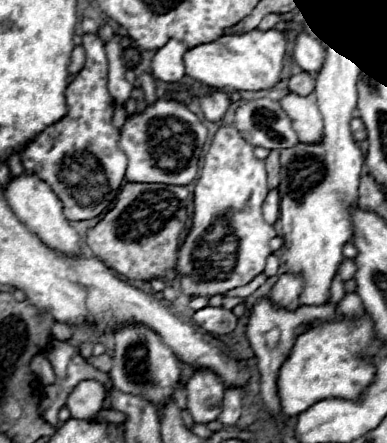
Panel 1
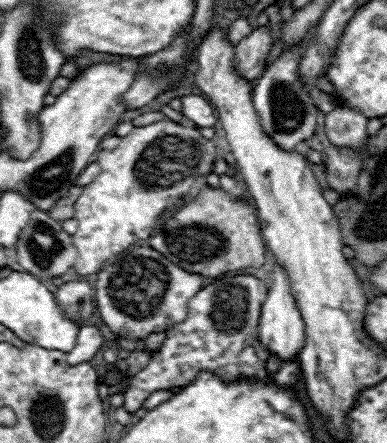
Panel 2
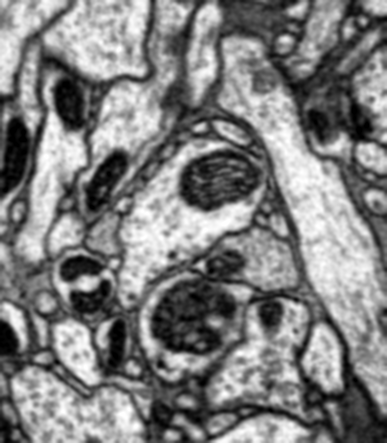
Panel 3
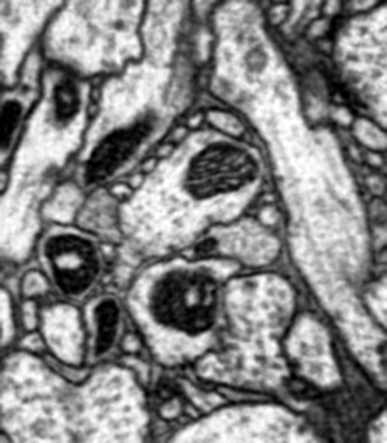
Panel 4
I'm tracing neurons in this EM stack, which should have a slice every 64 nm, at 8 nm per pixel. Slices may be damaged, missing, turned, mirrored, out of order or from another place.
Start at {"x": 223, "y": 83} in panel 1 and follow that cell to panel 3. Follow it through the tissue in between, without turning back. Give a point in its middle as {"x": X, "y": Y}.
{"x": 73, "y": 342}

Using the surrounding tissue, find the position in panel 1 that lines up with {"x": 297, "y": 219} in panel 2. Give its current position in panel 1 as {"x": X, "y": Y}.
{"x": 75, "y": 290}

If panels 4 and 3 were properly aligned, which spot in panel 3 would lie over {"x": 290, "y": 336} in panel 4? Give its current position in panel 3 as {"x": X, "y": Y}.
{"x": 305, "y": 355}

